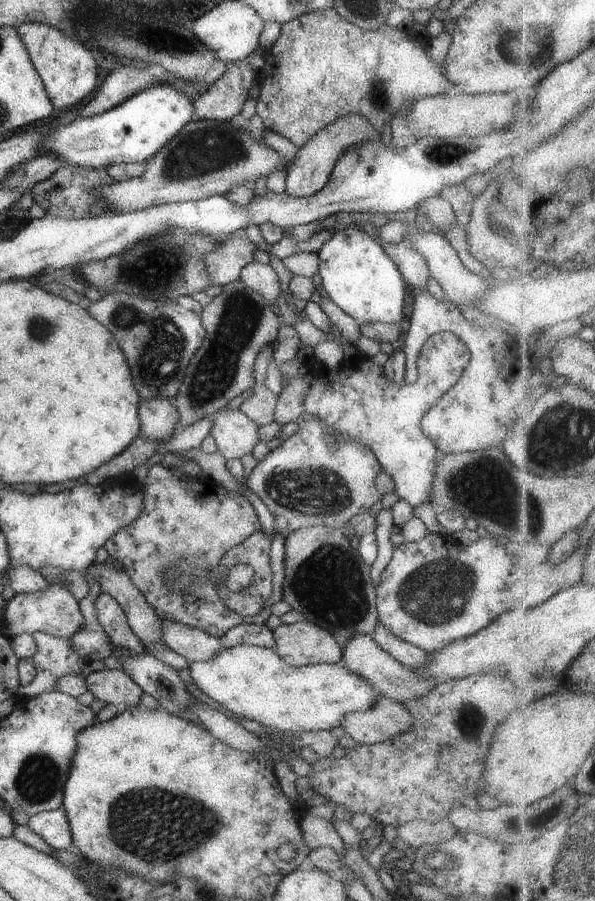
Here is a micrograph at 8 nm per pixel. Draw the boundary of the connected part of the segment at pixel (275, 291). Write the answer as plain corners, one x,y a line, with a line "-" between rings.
256,261
247,263
241,268
238,280
251,290
260,294
266,303
273,307
279,294
279,281
269,264

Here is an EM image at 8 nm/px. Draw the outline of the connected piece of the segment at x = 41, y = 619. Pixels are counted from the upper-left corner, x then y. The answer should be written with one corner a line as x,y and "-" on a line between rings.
51,584
45,590
34,593
16,593
4,604
2,610
3,630
6,635
14,637
20,633
39,631
55,638
69,639
83,625
83,617
79,611
78,602
59,584

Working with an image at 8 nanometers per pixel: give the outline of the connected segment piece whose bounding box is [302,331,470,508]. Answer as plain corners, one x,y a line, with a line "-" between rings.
439,331
429,335
421,345
416,359
418,377
412,384
392,383
385,377
383,366
371,361
370,358
363,358
363,356
358,356
352,362
342,363
335,370
327,368
317,360
309,360
312,383
303,397
303,410
330,425
344,439
369,447
382,470
391,477
394,494
414,508
425,501
429,502
428,492
432,485
432,476
436,465
435,451
437,447
422,433
420,420
423,415
429,414
429,410
433,408
440,396
459,380
469,359
470,350
460,338
450,332

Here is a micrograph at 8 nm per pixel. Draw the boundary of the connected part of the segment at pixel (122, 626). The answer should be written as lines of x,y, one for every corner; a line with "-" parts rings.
100,592
94,600
97,620
108,637
109,644
130,655
139,656
146,650
127,624
120,604
106,592

